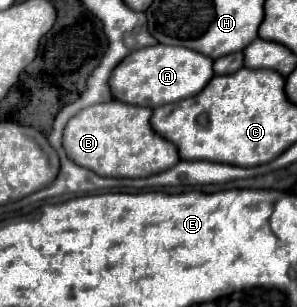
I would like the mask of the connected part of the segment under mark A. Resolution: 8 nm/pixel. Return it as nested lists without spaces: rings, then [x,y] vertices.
[[[154,44],[128,54],[112,70],[108,86],[112,98],[118,102],[158,108],[164,104],[172,104],[176,100],[184,100],[188,96],[196,96],[196,92],[200,92],[200,88],[204,88],[204,84],[208,84],[208,80],[214,76],[212,64],[212,58],[192,52],[190,48]]]

